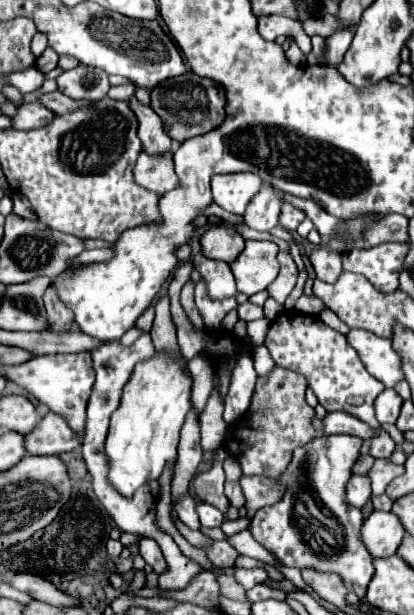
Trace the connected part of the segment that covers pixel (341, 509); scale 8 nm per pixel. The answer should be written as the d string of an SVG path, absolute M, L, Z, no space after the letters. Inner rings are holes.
M328 435L314 437L310 443L294 449L288 469L276 479L284 489L282 499L262 507L248 529L284 567L338 573L346 585L360 585L366 589L374 577L374 565L360 535L364 515L360 509L348 505L344 497L344 487L352 475L360 445L360 437Z

